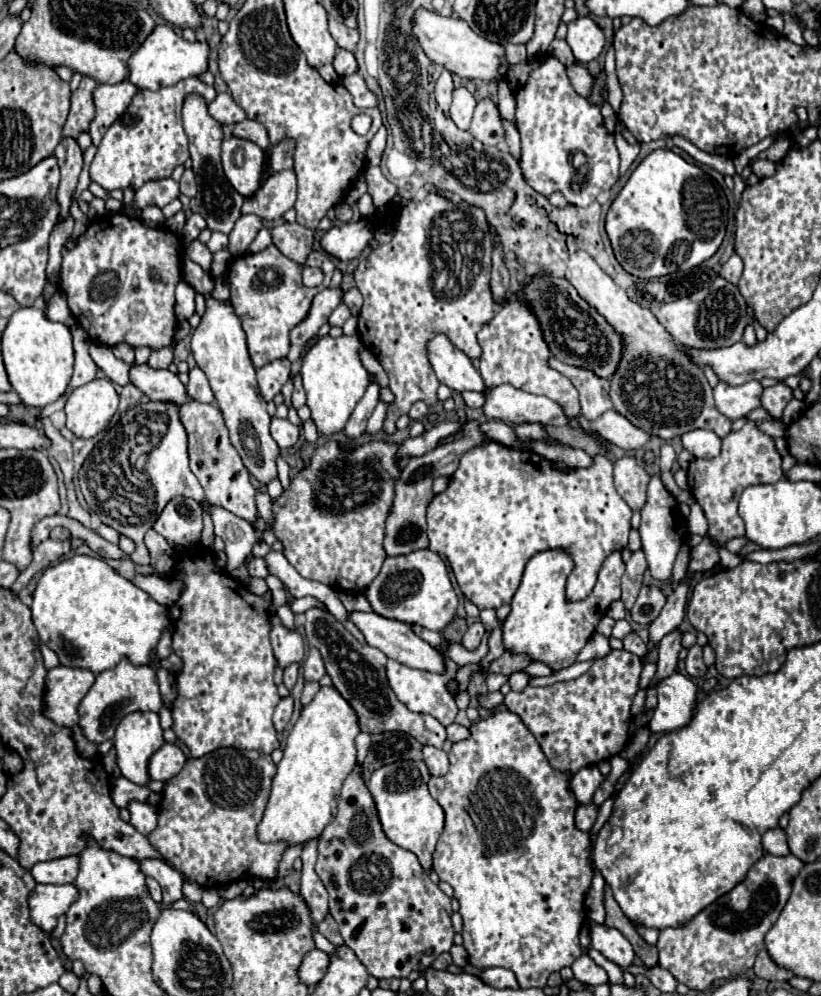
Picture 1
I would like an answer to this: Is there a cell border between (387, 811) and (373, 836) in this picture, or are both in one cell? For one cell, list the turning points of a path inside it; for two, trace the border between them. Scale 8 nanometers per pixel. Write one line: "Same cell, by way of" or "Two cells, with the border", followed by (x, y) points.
Two cells, with the border (366, 778), (367, 787), (372, 795), (377, 810), (377, 817), (384, 834), (394, 844), (400, 846), (400, 848), (413, 852), (421, 864)

